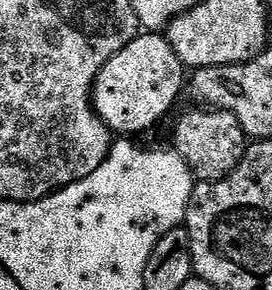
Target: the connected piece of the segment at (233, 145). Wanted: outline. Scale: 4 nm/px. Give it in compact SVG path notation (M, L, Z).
M195 108L187 110L175 126L173 148L189 164L191 175L196 183L219 182L237 168L245 156L249 145L249 136L243 130L243 121L233 112L214 108Z

